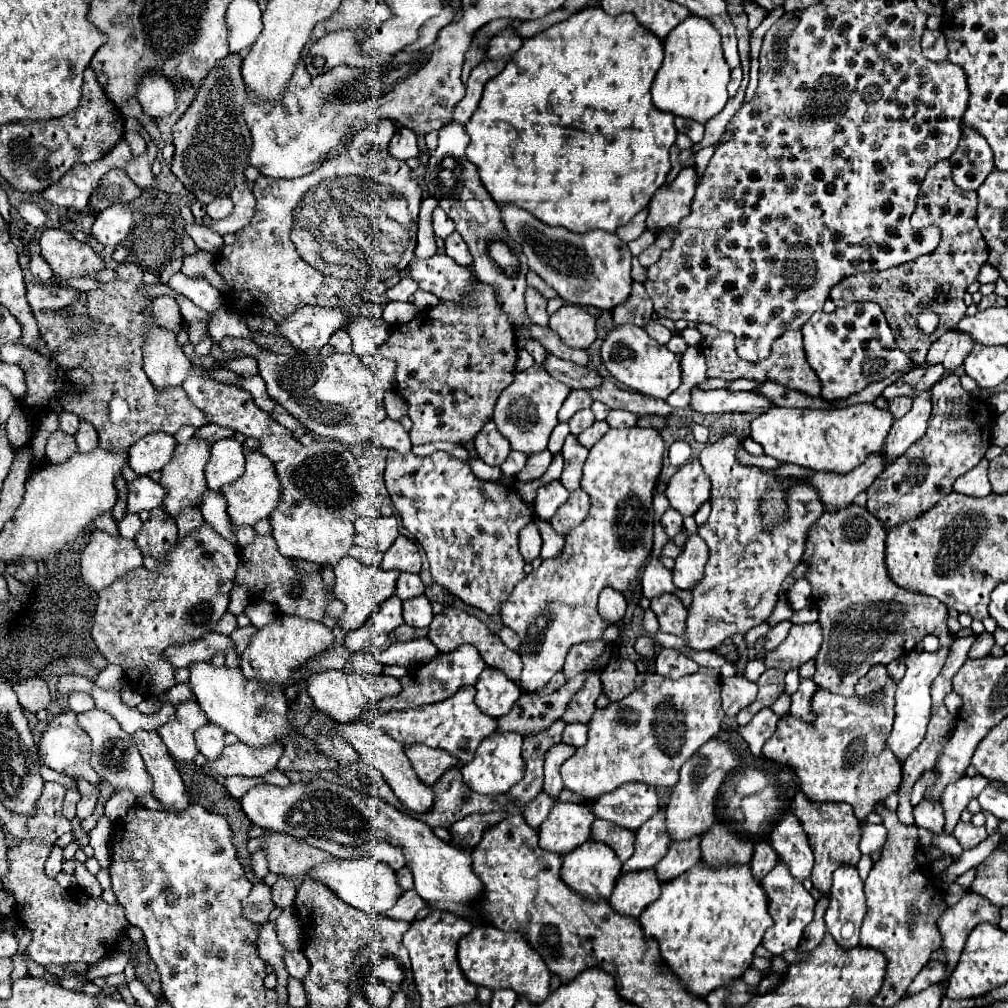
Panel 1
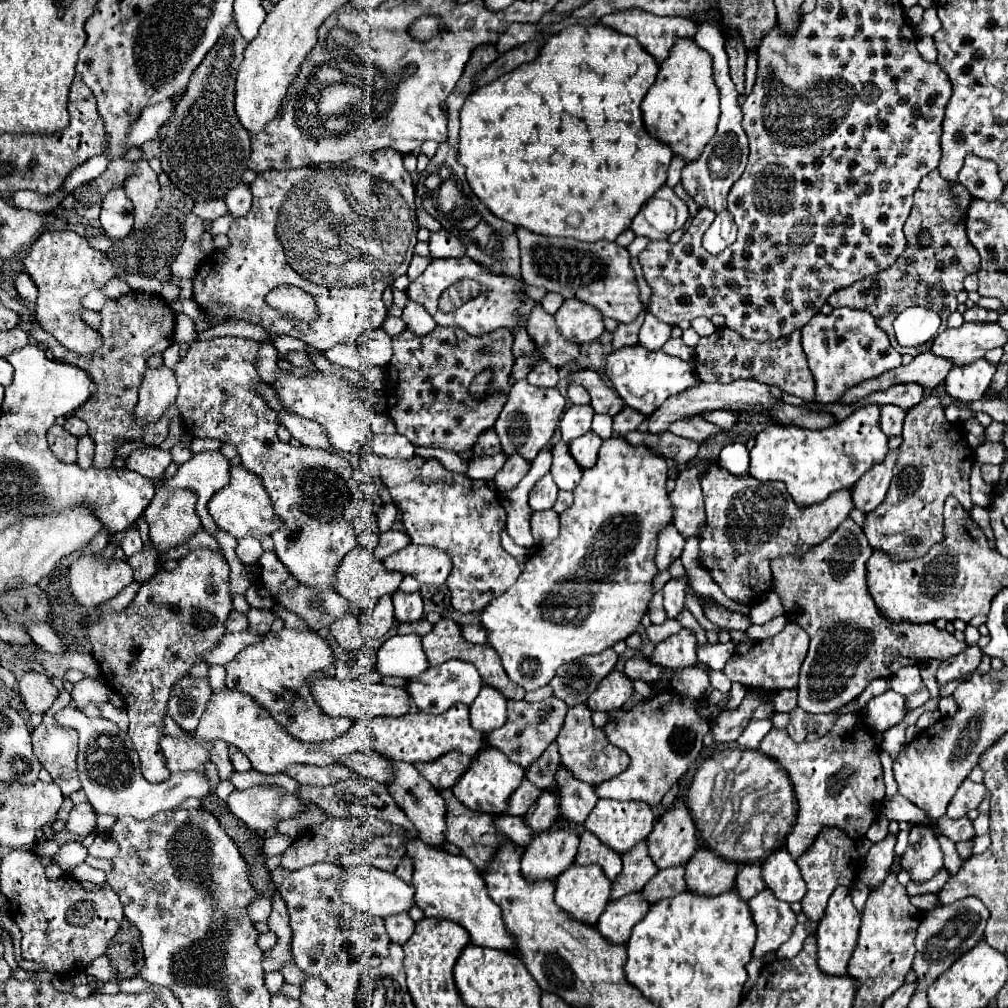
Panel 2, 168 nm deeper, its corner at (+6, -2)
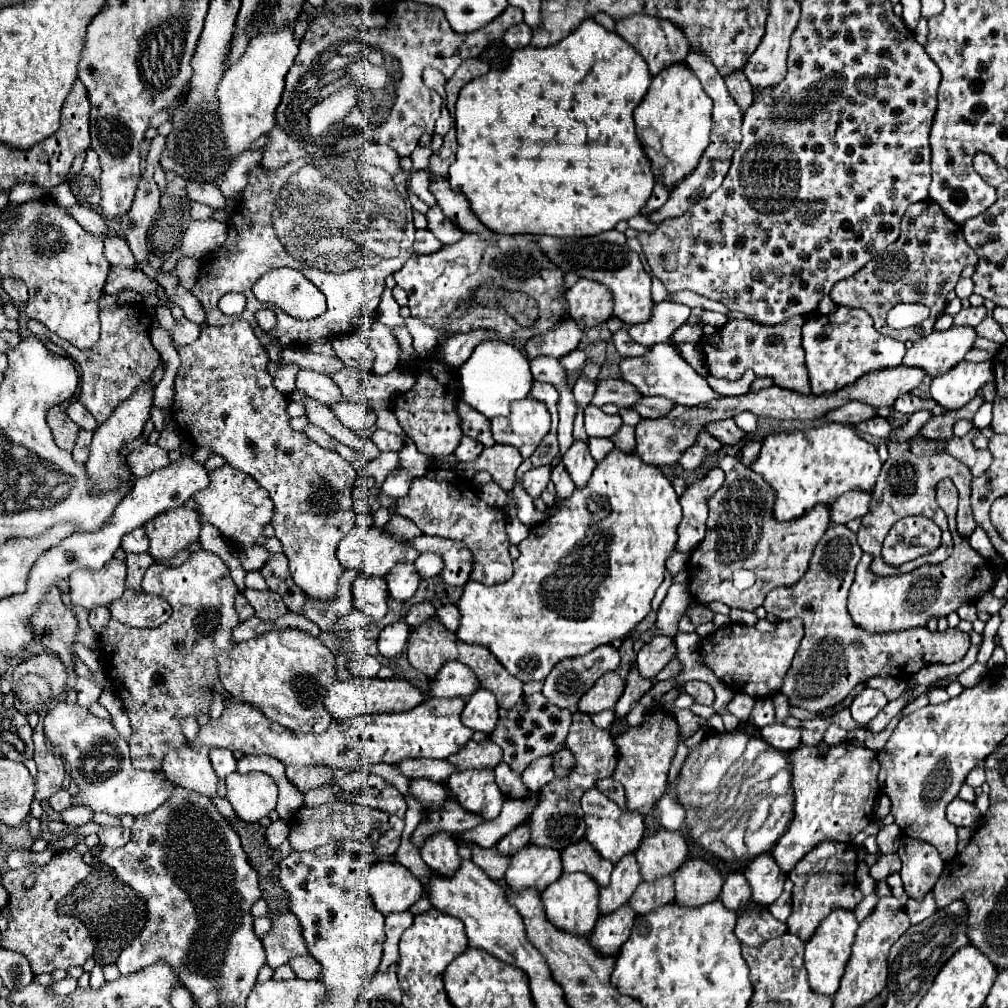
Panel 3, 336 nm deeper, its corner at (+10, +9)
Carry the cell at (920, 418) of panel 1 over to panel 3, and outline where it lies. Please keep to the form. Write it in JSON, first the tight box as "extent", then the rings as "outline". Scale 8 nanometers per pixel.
{"extent":[830,492,870,524],"outline":[[[846,492],[834,508],[830,508],[830,524],[848,524],[850,520],[862,518],[870,502],[870,492]]]}

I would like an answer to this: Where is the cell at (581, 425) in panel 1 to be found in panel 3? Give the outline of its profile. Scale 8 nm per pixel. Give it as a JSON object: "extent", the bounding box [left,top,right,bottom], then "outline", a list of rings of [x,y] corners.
{"extent":[574,376,596,408],"outline":[[[580,376],[576,380],[576,384],[574,384],[574,396],[576,396],[580,408],[586,408],[590,404],[590,400],[594,396],[594,390],[596,390],[596,382],[592,382],[592,380],[584,378],[584,376]]]}

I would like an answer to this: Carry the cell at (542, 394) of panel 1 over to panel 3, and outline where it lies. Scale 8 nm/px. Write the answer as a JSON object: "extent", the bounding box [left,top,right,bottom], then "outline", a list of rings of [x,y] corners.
{"extent":[492,400,550,458],"outline":[[[520,400],[510,408],[510,416],[492,420],[492,436],[498,444],[518,448],[522,458],[530,458],[550,430],[550,414],[538,400]]]}

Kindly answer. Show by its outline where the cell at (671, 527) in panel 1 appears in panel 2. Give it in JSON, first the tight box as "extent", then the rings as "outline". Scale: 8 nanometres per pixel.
{"extent":[656,523,684,569],"outline":[[[670,523],[664,529],[658,531],[658,549],[656,549],[656,567],[668,569],[668,565],[682,555],[684,549],[684,537],[678,533],[678,529]]]}

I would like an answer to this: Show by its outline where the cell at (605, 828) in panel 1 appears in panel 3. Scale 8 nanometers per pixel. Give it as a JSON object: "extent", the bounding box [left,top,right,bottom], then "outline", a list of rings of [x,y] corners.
{"extent":[562,840,612,888],"outline":[[[586,840],[572,844],[562,852],[562,872],[584,872],[600,888],[610,884],[612,868],[612,862],[604,860]]]}

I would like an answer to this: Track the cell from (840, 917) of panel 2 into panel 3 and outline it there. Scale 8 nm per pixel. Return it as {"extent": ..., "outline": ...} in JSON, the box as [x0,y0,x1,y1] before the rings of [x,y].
{"extent":[804,910,858,996],"outline":[[[834,910],[826,920],[822,920],[820,928],[816,930],[816,934],[810,938],[810,942],[806,944],[806,956],[804,956],[804,966],[808,970],[808,982],[810,988],[816,994],[824,994],[824,996],[832,996],[838,986],[840,986],[840,978],[844,974],[846,962],[850,958],[850,948],[854,944],[854,936],[856,936],[856,928],[858,922],[854,918],[852,912],[846,910]]]}

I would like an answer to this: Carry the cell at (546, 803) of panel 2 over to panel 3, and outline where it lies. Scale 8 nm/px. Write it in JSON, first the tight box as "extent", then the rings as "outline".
{"extent":[498,824,530,856],"outline":[[[524,824],[522,828],[514,828],[514,832],[510,832],[510,836],[506,836],[506,840],[500,840],[498,842],[498,852],[502,854],[502,856],[512,856],[512,854],[516,854],[518,850],[522,850],[526,844],[528,844],[528,840],[530,840],[530,830],[528,830],[528,824]]]}

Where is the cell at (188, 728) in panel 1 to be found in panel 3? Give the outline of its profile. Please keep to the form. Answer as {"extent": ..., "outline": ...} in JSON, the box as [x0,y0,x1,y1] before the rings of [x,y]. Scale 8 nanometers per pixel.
{"extent":[162,744,218,798],"outline":[[[190,744],[180,750],[170,750],[162,762],[162,772],[174,784],[194,790],[202,796],[214,798],[218,792],[218,776],[212,770],[208,750],[192,748]]]}

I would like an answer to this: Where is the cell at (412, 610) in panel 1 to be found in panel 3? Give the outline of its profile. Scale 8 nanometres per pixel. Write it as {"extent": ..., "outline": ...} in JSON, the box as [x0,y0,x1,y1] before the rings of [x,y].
{"extent":[386,562,420,602],"outline":[[[402,562],[402,564],[396,564],[388,576],[386,576],[386,584],[388,584],[388,592],[392,598],[400,600],[400,602],[406,602],[408,598],[414,596],[418,584],[420,584],[420,574],[416,570],[414,564],[408,564],[408,562]]]}

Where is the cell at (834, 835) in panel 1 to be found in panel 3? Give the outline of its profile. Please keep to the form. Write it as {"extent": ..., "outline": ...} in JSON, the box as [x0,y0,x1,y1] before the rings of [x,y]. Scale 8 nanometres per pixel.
{"extent":[786,842,858,942],"outline":[[[822,842],[816,850],[810,852],[810,856],[798,862],[798,866],[788,874],[788,878],[794,882],[792,914],[786,920],[790,934],[808,942],[816,932],[818,924],[832,910],[838,908],[854,910],[858,906],[858,900],[854,898],[856,864],[858,864],[858,854],[852,848],[852,844],[836,844],[836,842]]]}

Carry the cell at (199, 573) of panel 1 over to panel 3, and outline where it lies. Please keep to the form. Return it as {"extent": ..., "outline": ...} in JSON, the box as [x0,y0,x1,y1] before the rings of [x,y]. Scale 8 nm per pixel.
{"extent":[100,550,238,770],"outline":[[[196,550],[192,552],[192,556],[182,564],[182,566],[176,566],[176,568],[168,568],[164,564],[152,564],[146,574],[144,574],[144,580],[142,580],[142,588],[144,592],[150,592],[154,596],[160,596],[164,598],[170,606],[172,606],[172,616],[158,628],[132,628],[132,626],[124,626],[120,622],[114,622],[110,620],[108,628],[102,632],[100,636],[100,648],[102,648],[102,662],[104,662],[104,670],[106,674],[110,676],[112,680],[112,688],[116,692],[116,696],[122,700],[122,706],[130,718],[130,726],[132,726],[132,738],[130,738],[130,760],[132,760],[132,766],[136,770],[160,770],[162,768],[162,760],[166,756],[168,750],[172,748],[178,748],[184,744],[186,736],[182,734],[182,720],[186,716],[200,716],[200,714],[208,714],[210,712],[210,706],[214,702],[214,690],[216,690],[216,680],[218,680],[218,664],[216,664],[216,656],[222,654],[222,652],[228,652],[232,646],[234,646],[234,640],[232,640],[232,630],[238,626],[238,612],[234,608],[234,598],[238,594],[238,588],[234,584],[234,580],[230,578],[230,570],[228,566],[212,552],[206,552],[206,550]]]}

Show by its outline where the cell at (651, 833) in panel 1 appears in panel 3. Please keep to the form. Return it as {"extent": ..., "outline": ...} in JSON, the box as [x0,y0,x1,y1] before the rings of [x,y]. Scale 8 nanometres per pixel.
{"extent":[598,854,642,916],"outline":[[[634,854],[624,856],[612,870],[610,886],[600,890],[600,904],[598,906],[600,906],[602,916],[612,914],[622,904],[626,904],[640,882],[642,882],[642,878],[640,878]]]}

